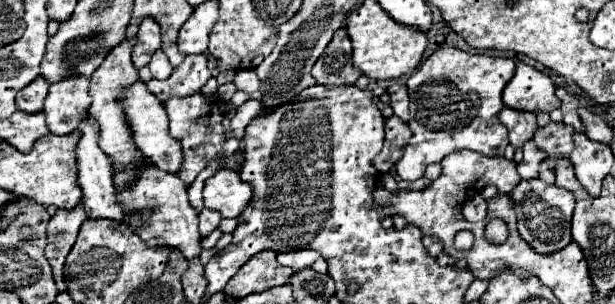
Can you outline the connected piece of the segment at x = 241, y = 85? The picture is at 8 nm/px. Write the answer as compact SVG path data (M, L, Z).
M246 70L246 72L236 72L234 84L238 90L246 92L246 94L254 94L260 88L260 80L256 76L254 70Z

